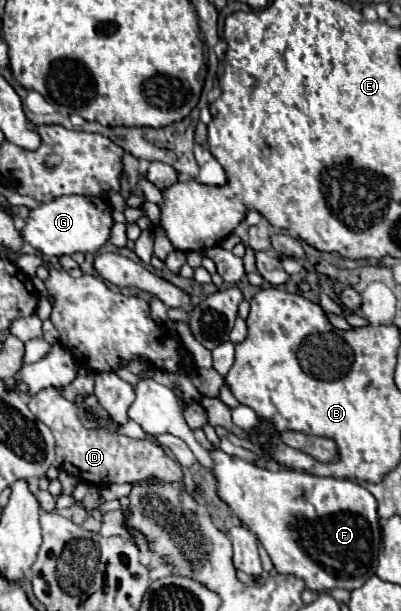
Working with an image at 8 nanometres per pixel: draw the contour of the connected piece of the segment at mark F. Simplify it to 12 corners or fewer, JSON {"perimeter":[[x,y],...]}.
{"perimeter":[[220,449],[218,495],[318,595],[374,575],[378,503]]}

